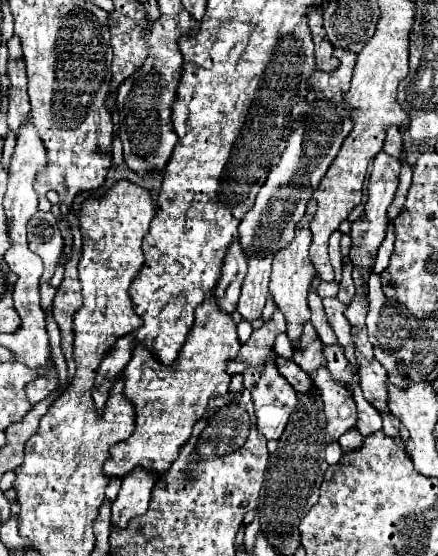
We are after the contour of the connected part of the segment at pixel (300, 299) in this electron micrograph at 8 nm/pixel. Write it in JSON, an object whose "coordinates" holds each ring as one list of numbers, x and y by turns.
{"coordinates":[[306,219,302,223,296,225,294,231,294,239,292,243,288,243,288,247,284,247,282,251,278,251,274,255,274,265,272,265,272,277,270,277,270,295,274,297,278,309,284,313,286,323,288,323,288,337,292,341,292,345,298,343,298,337,302,335,302,327,304,323,310,319,310,309,308,309,308,287,310,281,316,273,316,269,312,267,312,261,308,259,308,247,312,243,312,233,308,231,308,223]]}

